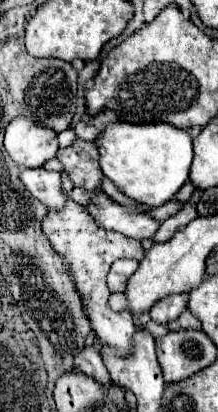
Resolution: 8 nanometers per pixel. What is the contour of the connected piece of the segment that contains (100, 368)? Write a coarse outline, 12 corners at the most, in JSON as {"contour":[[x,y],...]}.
{"contour":[[83,348],[77,366],[85,376],[113,384],[95,348]]}

